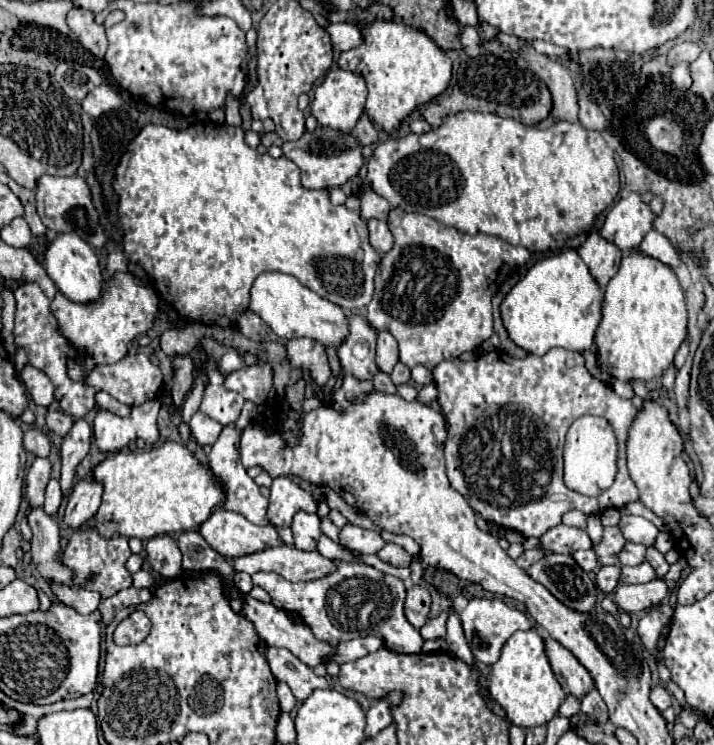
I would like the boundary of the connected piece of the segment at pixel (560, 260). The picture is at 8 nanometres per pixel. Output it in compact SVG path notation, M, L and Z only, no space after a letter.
M563 250L555 256L543 258L537 264L533 264L531 270L511 288L511 292L501 302L501 320L509 338L525 352L543 356L547 350L555 346L583 352L589 350L593 344L593 336L601 320L601 302L603 292L595 282L595 278L589 274L589 268L585 266L577 250Z

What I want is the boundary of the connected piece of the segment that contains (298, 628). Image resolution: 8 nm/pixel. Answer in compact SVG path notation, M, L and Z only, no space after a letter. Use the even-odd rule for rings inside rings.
M243 594L241 600L243 600L243 610L241 610L241 614L243 614L245 618L249 618L249 622L253 622L257 634L259 634L269 646L287 648L289 652L293 652L299 660L303 660L303 662L305 662L307 666L311 666L311 668L315 668L317 664L325 662L325 658L327 658L329 654L333 654L333 646L331 646L331 644L319 642L319 640L311 634L309 626L305 626L305 624L293 624L293 622L289 620L289 616L285 614L285 610L281 610L281 608L269 604L269 602L259 602L259 600L251 598L249 594Z

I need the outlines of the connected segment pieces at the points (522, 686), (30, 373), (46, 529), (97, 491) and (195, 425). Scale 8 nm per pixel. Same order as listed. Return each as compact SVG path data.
M535 628L515 632L507 640L501 658L491 666L489 692L493 700L503 706L507 718L521 728L543 726L557 714L561 702L565 700L565 692L551 670L549 658L545 654L545 640L541 634L537 634Z
M25 364L25 368L21 370L19 376L21 376L27 392L35 400L35 404L49 406L53 402L53 390L55 390L55 386L53 386L53 382L49 380L49 376L43 370L37 370L37 368Z
M35 508L29 514L29 526L33 530L31 538L31 558L41 576L47 582L57 582L69 588L73 584L73 572L59 562L59 526L45 514L43 508Z
M89 478L79 480L73 486L73 494L69 496L69 502L65 508L65 516L63 516L65 526L77 530L83 524L87 524L95 516L95 512L99 510L101 494L103 494L101 484L89 480Z
M197 412L193 414L191 422L189 422L189 428L191 428L191 434L195 436L195 440L203 446L213 446L223 430L223 424L219 424L217 420Z

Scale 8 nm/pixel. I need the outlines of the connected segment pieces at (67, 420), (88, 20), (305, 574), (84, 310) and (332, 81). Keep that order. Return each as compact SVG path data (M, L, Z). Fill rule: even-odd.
M47 410L45 422L47 422L49 430L59 434L59 436L65 436L71 430L71 426L73 426L71 416L67 416L65 412L53 412L53 410Z
M71 8L67 12L67 26L77 36L83 48L93 52L95 56L103 58L107 50L107 36L105 28L95 24L95 14L83 8Z
M295 546L267 548L263 552L255 552L243 558L233 558L229 562L237 572L277 572L291 582L317 580L335 570L333 560L321 556L319 552L301 552Z
M115 274L105 282L101 298L91 304L75 304L57 292L51 302L51 314L55 316L61 334L79 354L79 360L69 358L67 374L71 380L81 382L97 364L119 362L127 354L127 344L153 326L157 316L157 296L153 290L139 286L131 274Z
M333 68L327 72L327 76L319 84L319 88L315 88L315 98L311 102L311 114L315 116L315 120L321 126L341 130L343 134L351 134L355 130L359 116L365 110L365 92L367 92L365 82L361 78L357 78L357 74L353 76L351 72L343 72L339 68Z

